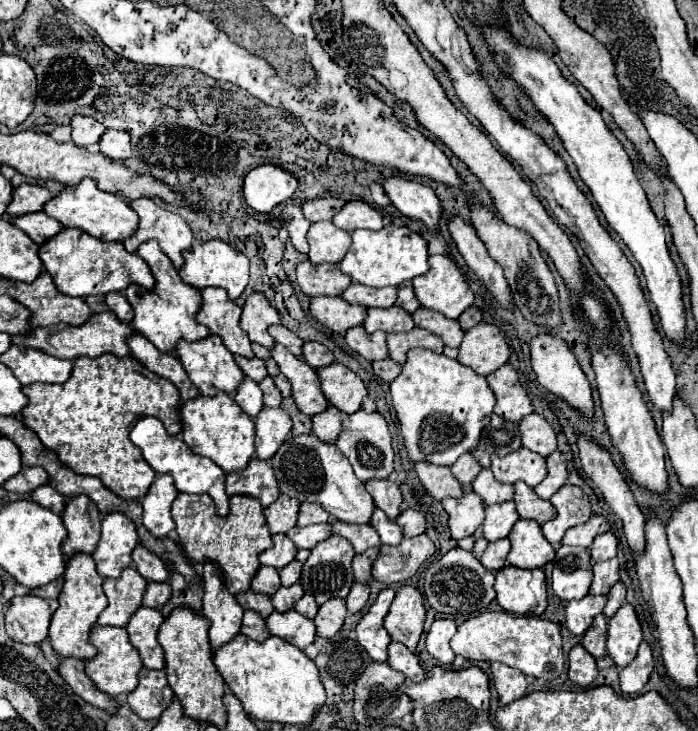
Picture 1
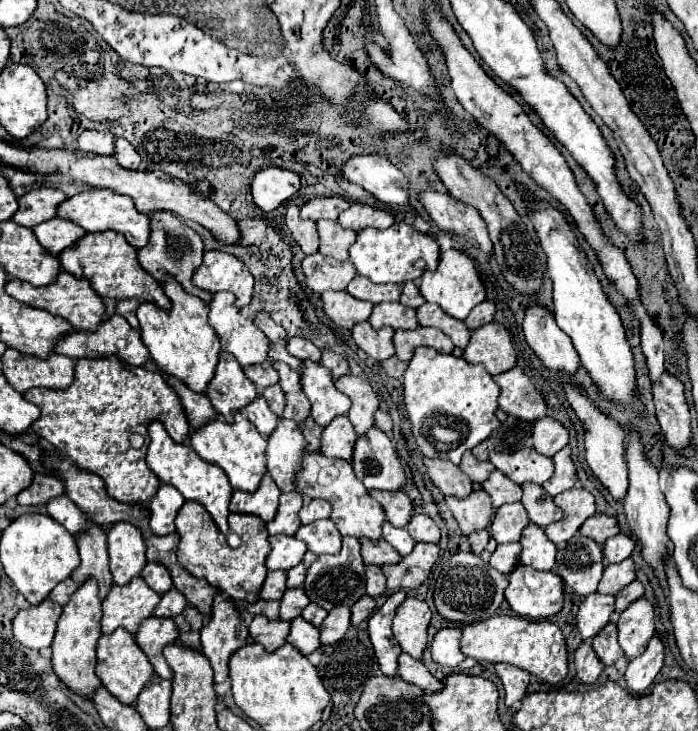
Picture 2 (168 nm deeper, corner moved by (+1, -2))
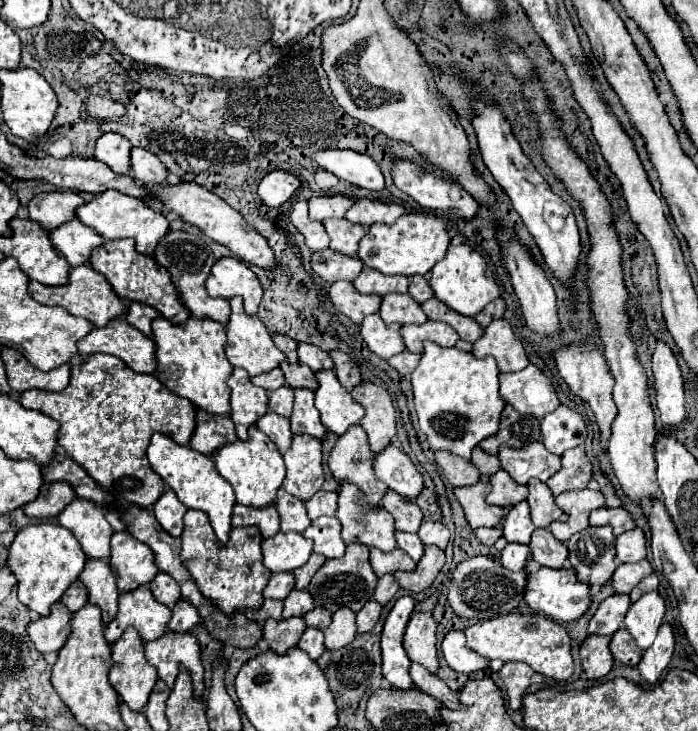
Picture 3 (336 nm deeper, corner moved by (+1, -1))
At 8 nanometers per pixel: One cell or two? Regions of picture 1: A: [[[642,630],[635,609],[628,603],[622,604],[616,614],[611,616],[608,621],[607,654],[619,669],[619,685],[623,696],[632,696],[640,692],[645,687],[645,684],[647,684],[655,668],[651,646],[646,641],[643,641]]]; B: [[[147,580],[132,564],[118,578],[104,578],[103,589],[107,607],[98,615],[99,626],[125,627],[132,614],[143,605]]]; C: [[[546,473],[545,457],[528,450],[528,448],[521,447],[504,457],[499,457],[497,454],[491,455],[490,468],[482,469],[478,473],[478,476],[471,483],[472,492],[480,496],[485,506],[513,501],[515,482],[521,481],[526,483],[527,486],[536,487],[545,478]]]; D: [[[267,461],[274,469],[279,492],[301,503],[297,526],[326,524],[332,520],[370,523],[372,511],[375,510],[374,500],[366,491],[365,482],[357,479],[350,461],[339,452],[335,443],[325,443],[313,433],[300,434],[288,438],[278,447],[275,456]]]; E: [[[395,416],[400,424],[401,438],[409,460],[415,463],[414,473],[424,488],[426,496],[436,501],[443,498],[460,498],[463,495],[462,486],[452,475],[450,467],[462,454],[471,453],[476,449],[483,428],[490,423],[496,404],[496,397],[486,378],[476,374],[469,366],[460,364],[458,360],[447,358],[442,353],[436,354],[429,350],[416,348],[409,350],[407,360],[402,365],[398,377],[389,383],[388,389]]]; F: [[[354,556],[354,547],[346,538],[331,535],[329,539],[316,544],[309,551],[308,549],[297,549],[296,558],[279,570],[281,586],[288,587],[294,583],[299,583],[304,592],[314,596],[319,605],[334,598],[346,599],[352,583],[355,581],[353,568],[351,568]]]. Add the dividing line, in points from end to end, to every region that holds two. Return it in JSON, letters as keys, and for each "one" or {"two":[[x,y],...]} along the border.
{"A":{"two":[[642,640],[635,655],[619,670]]},"B":"one","C":{"two":[[490,468],[492,474],[499,481],[513,485]]},"D":{"two":[[301,503],[303,501],[317,503],[331,520]]},"E":{"two":[[415,463],[425,461],[449,467]]},"F":{"two":[[309,551],[300,570],[299,582]]}}

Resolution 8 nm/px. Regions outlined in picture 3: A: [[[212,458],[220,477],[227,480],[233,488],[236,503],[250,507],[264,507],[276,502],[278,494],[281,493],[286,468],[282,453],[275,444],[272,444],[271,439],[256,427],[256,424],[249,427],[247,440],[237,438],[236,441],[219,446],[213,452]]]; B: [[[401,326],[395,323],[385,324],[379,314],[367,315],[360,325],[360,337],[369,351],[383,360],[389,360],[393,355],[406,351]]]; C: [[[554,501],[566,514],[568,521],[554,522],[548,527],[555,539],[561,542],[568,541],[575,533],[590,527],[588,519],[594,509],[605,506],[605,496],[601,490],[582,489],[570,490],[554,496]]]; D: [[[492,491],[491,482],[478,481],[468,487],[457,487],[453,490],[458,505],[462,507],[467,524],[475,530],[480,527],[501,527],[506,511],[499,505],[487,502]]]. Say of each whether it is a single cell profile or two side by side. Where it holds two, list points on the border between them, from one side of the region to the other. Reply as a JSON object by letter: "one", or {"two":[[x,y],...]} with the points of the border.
{"A":"one","B":"one","C":"one","D":"one"}

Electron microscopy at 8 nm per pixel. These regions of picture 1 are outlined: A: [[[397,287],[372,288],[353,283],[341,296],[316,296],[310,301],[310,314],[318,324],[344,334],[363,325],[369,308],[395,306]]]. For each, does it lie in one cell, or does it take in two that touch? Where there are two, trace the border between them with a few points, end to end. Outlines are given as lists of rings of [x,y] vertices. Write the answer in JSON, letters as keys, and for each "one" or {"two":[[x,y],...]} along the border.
{"A":{"two":[[341,296],[351,303],[360,303],[367,308]]}}

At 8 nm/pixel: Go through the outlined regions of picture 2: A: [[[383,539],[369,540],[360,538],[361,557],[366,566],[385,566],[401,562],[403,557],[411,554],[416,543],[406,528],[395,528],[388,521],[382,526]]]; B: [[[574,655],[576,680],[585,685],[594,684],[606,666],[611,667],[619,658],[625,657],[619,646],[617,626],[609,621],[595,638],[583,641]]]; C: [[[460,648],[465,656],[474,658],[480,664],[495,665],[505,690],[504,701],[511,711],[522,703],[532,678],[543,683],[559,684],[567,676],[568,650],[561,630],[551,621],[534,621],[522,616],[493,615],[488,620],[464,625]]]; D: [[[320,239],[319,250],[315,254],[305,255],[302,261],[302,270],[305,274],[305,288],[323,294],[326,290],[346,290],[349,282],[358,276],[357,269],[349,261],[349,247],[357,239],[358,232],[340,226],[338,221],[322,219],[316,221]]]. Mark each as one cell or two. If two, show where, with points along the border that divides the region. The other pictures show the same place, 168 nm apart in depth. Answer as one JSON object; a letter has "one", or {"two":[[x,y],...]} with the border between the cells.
{"A":{"two":[[383,539],[394,547],[404,556]]},"B":{"two":[[588,642],[592,645],[594,653],[605,667]]},"C":{"two":[[495,665],[500,662],[511,663],[522,667],[533,677]]},"D":{"two":[[317,251],[334,257],[339,261],[348,259]]}}

